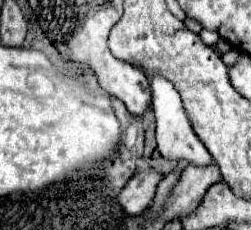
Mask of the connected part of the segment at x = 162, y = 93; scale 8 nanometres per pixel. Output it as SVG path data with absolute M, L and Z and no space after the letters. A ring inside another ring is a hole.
M147 73L149 77L149 85L151 85L151 107L155 113L155 121L157 121L157 145L159 145L159 153L167 159L185 159L193 165L207 165L211 163L211 155L205 149L205 145L201 143L201 139L195 135L191 121L183 109L181 97L177 93L177 89L173 87L173 83L169 83L163 75L157 73Z

